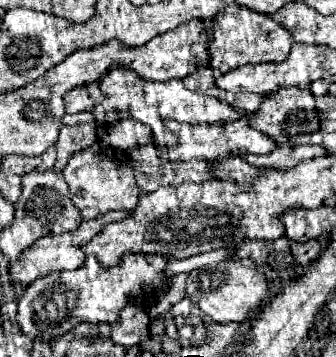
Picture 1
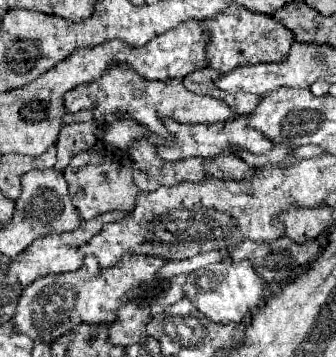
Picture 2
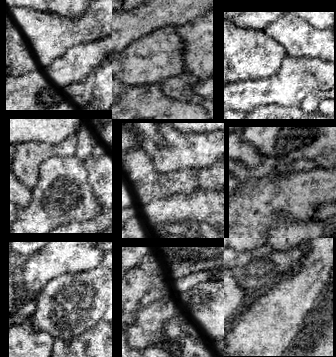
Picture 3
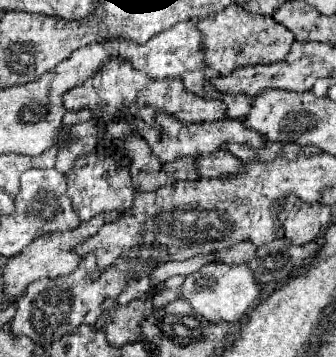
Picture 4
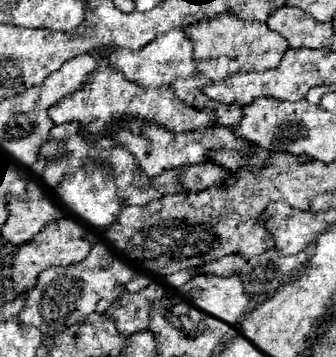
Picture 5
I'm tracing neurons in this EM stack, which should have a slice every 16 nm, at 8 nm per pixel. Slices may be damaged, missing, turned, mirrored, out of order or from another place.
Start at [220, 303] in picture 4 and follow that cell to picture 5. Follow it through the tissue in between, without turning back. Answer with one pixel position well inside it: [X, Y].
[212, 301]

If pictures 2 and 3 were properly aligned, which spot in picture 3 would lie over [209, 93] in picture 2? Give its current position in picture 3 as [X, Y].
[189, 98]

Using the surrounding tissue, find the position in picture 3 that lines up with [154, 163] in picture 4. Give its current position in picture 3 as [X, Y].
[150, 174]

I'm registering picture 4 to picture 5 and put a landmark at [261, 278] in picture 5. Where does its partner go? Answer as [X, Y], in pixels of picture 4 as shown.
[270, 268]

